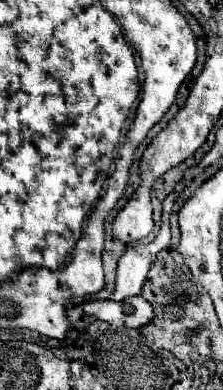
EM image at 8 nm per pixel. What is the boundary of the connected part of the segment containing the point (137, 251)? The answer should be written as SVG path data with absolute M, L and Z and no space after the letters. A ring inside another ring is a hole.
M175 192L169 196L169 200L163 204L163 224L159 236L151 244L143 246L131 246L121 258L119 258L119 272L117 272L117 282L115 282L115 292L113 300L125 300L129 296L139 296L143 290L143 284L147 282L147 274L153 266L155 256L159 250L169 248L171 242L171 232L169 232L169 216L171 208L175 202Z

